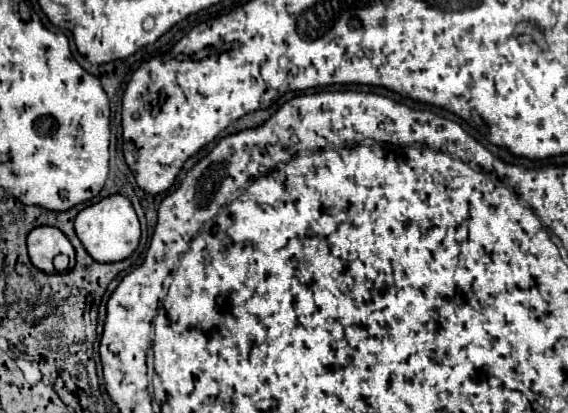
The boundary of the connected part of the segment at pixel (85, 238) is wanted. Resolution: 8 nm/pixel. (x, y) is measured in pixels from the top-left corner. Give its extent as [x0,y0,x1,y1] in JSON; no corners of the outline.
[74,194,140,262]

